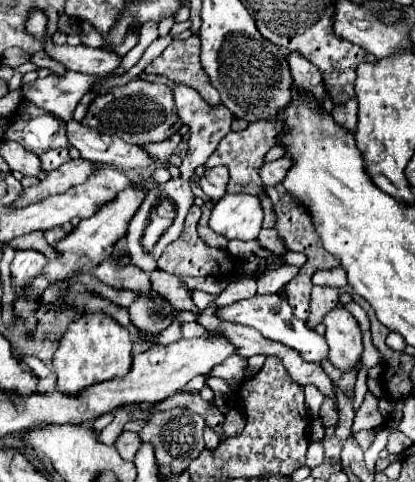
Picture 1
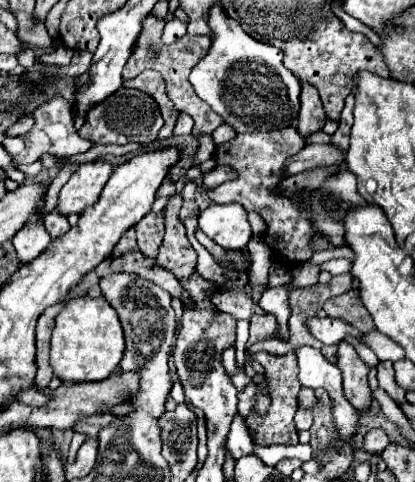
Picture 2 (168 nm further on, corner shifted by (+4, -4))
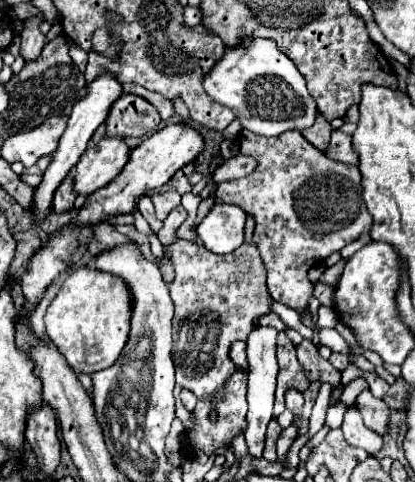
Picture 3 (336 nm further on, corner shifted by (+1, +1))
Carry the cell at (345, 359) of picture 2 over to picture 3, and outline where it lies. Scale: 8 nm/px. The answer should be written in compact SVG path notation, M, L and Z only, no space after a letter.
M367 389L367 391L363 391L363 393L357 397L355 405L359 407L359 411L361 411L361 415L363 415L363 421L365 421L365 425L367 425L369 429L373 429L373 431L379 433L379 435L383 435L383 433L387 431L389 407L385 405L383 399L373 397L373 393Z

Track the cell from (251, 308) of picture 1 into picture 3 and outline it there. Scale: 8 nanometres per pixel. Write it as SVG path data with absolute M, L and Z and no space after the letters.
M355 405L345 407L345 425L341 429L343 429L343 435L345 435L347 443L353 443L355 447L365 449L371 455L377 453L383 445L381 435L375 435L375 431L365 427L365 423L363 423Z

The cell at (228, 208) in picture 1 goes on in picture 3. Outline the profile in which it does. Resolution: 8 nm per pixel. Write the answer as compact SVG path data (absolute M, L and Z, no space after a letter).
M215 203L205 219L199 223L197 233L201 243L219 255L233 253L237 247L243 245L243 227L247 215L241 207L229 203Z

